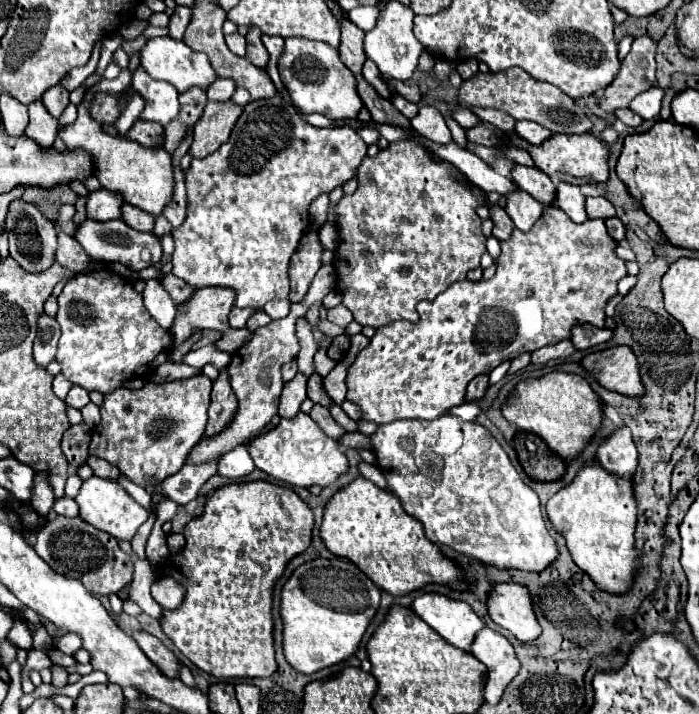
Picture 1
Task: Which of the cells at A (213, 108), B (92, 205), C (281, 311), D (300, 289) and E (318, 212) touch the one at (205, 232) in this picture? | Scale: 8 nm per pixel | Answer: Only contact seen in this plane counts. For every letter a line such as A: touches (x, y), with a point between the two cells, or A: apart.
A: touches (226, 141)
B: apart
C: touches (273, 299)
D: touches (289, 264)
E: touches (311, 204)

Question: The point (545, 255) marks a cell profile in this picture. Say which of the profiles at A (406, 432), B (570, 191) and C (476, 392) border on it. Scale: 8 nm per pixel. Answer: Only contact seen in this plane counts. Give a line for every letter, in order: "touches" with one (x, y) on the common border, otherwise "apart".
A: touches (413, 418)
B: touches (569, 216)
C: touches (470, 381)

